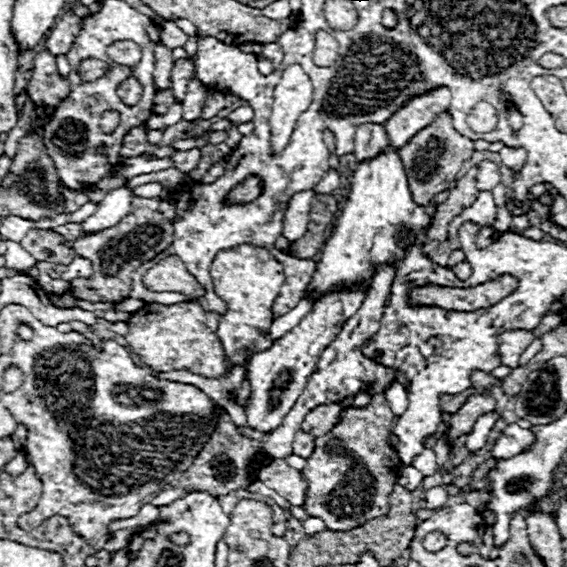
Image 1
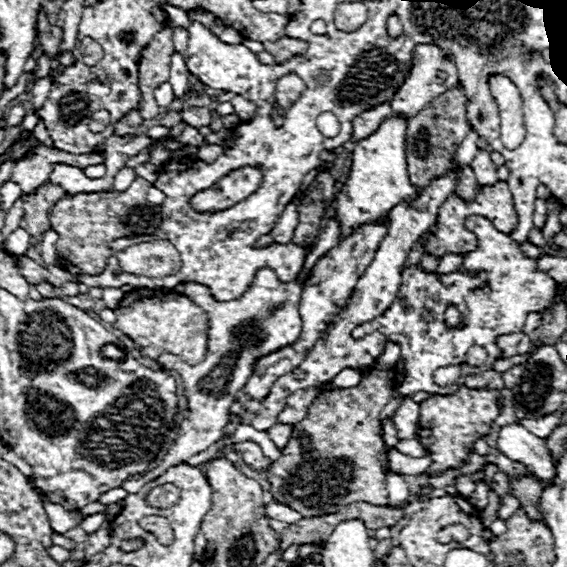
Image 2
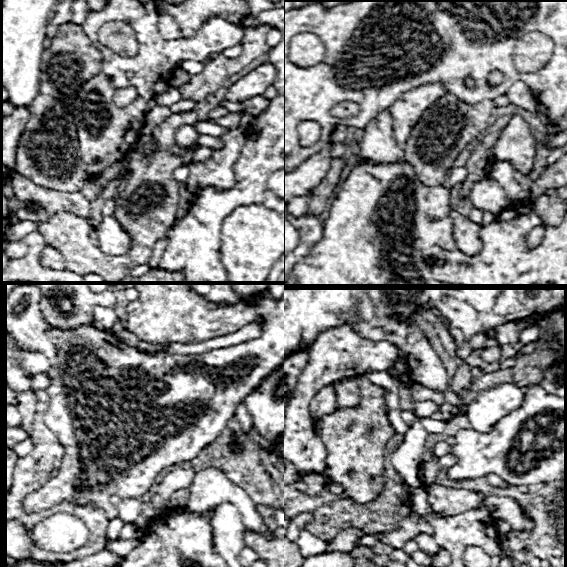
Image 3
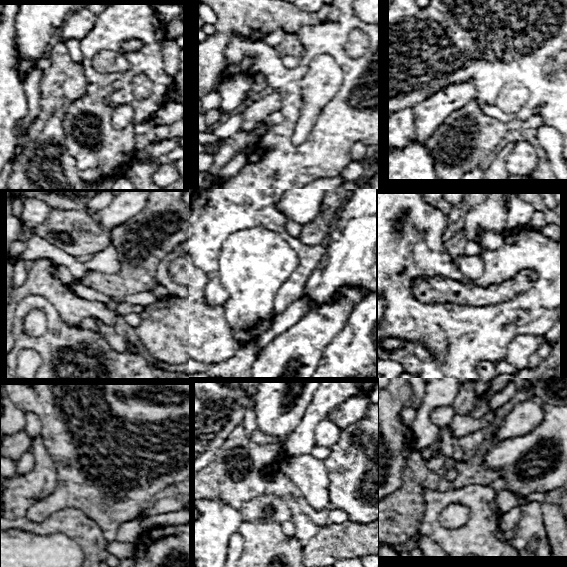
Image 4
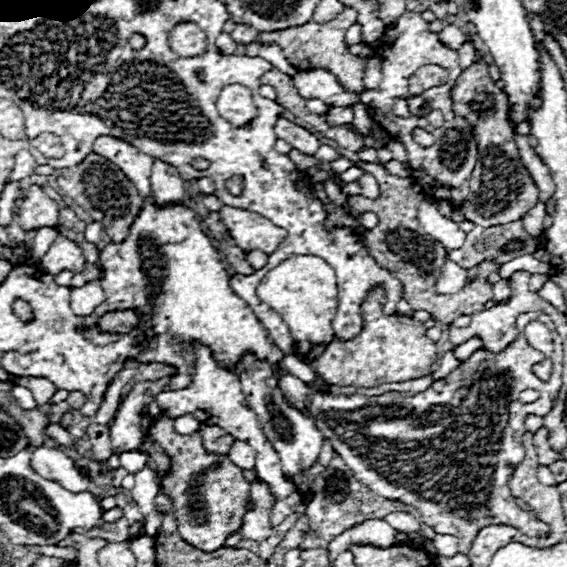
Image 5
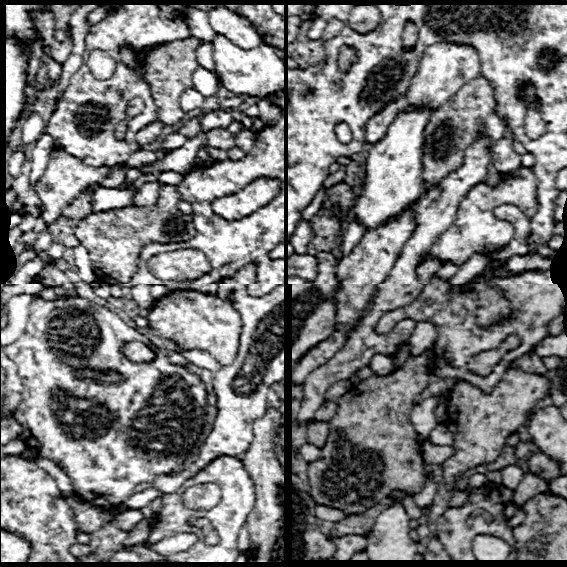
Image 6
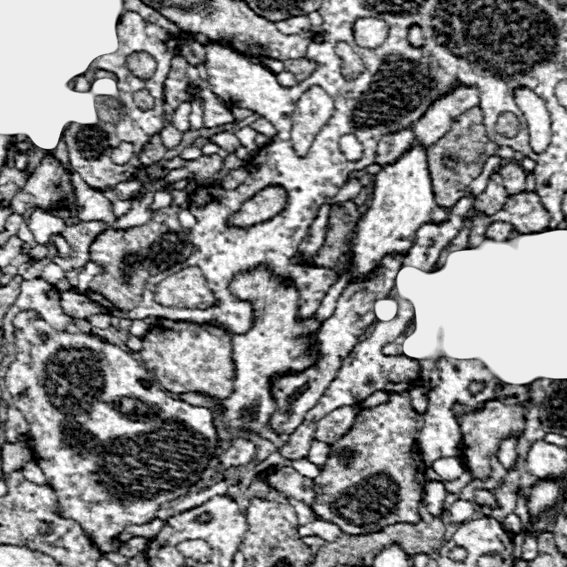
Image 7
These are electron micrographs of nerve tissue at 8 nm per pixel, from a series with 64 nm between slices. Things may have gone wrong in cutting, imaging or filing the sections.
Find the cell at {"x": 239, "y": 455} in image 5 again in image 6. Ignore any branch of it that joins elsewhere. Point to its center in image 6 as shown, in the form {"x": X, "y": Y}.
{"x": 317, "y": 433}

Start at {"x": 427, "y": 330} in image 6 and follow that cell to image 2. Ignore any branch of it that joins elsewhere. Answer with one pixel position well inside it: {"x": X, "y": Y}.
{"x": 391, "y": 355}

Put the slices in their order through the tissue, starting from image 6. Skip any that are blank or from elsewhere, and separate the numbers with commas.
6, 2, 7, 1, 4, 5, 3

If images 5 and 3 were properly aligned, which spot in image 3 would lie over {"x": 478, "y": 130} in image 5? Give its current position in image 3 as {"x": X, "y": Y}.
{"x": 67, "y": 90}

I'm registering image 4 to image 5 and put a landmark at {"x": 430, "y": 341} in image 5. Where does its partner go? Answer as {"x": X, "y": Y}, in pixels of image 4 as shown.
{"x": 139, "y": 324}

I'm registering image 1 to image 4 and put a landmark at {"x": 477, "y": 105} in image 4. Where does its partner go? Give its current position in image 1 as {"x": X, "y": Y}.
{"x": 446, "y": 124}

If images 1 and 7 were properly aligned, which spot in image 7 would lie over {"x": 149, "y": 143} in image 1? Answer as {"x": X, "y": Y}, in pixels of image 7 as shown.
{"x": 169, "y": 151}

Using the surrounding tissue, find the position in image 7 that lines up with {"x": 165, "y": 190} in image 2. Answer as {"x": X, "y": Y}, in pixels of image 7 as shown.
{"x": 194, "y": 214}

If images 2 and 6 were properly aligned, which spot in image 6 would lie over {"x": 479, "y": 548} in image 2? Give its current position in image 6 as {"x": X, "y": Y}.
{"x": 504, "y": 533}

